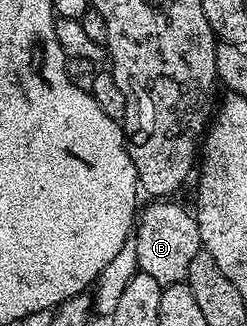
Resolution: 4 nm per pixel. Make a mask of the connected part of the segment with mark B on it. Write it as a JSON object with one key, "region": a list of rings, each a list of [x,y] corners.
{"region":[[[159,198],[151,202],[144,212],[142,209],[138,213],[133,228],[138,271],[149,274],[149,278],[157,278],[157,282],[164,286],[184,283],[189,274],[189,262],[193,262],[201,250],[199,227],[194,215],[175,202],[171,198]]]}

